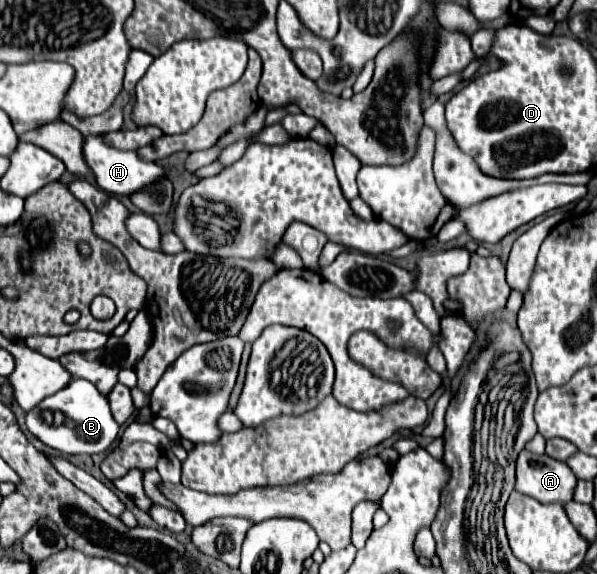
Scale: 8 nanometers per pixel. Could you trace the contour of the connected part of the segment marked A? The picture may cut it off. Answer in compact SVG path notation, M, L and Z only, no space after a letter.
M520 451L516 461L516 491L540 503L570 503L576 489L574 471L548 455Z

